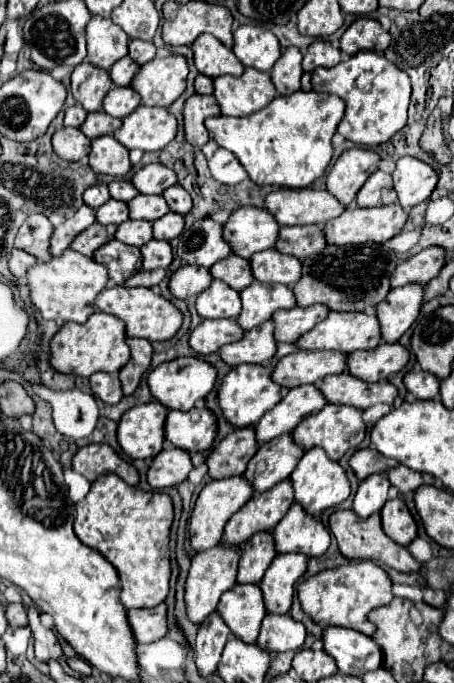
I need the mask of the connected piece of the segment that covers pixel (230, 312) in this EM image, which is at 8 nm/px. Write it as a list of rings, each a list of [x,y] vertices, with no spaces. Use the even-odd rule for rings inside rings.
[[[212,280],[212,284],[196,298],[196,312],[204,320],[216,318],[236,318],[240,314],[240,296],[236,290],[226,286],[220,280]]]

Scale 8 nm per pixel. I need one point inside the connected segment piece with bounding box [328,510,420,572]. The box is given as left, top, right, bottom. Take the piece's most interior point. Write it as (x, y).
(358, 538)

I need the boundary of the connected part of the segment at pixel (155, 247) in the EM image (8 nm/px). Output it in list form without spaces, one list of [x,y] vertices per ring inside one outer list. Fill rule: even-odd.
[[[150,240],[146,246],[140,248],[140,252],[142,252],[144,270],[168,268],[172,262],[172,248],[168,242],[162,242],[162,240]]]

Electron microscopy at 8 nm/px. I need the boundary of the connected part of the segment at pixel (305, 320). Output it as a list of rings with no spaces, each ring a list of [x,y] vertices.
[[[314,304],[308,308],[294,306],[290,310],[278,310],[272,316],[274,338],[278,342],[294,342],[298,336],[312,330],[326,316],[328,316],[328,308],[322,304]]]

